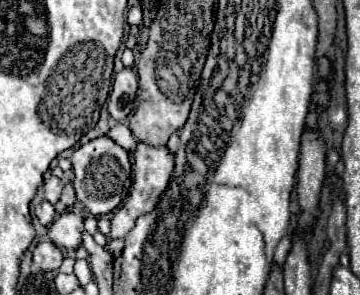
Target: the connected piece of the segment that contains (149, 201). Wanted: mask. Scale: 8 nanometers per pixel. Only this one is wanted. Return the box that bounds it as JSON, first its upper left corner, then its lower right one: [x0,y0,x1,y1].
[110,143,174,237]

